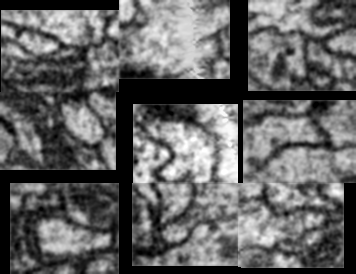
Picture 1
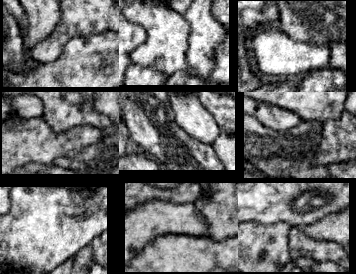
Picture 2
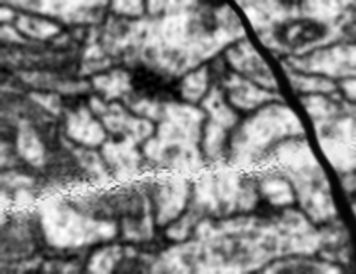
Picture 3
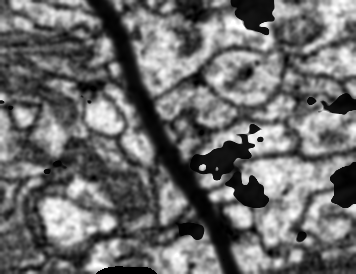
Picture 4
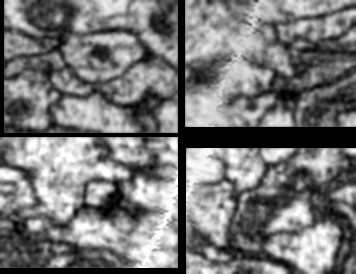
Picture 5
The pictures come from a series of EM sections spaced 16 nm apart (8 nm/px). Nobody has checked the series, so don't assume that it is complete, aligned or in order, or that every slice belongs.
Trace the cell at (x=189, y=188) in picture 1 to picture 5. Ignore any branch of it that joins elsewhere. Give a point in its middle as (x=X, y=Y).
(x=212, y=209)

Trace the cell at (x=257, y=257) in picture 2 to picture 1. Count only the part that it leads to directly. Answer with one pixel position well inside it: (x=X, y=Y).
(x=279, y=62)

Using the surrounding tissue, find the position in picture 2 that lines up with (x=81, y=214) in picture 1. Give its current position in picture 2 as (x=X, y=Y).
(x=298, y=28)

